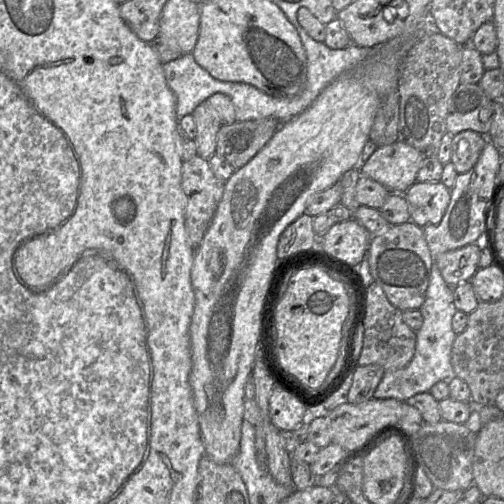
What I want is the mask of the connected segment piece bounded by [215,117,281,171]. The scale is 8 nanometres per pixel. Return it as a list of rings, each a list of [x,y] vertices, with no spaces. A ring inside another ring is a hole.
[[[273,117],[221,125],[215,153],[235,170],[247,164],[281,126]]]

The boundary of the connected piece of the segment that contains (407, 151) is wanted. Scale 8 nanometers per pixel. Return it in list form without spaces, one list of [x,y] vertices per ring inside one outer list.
[[[398,140],[377,147],[361,167],[361,176],[379,182],[390,193],[404,194],[417,181],[417,173],[424,158],[419,150]]]

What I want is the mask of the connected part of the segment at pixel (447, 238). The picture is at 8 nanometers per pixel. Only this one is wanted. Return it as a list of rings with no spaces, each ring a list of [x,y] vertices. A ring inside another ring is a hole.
[[[487,141],[471,170],[457,175],[450,190],[449,205],[438,224],[423,227],[427,245],[433,256],[475,243],[484,230],[485,213],[497,190],[495,182],[501,164],[501,151]]]

